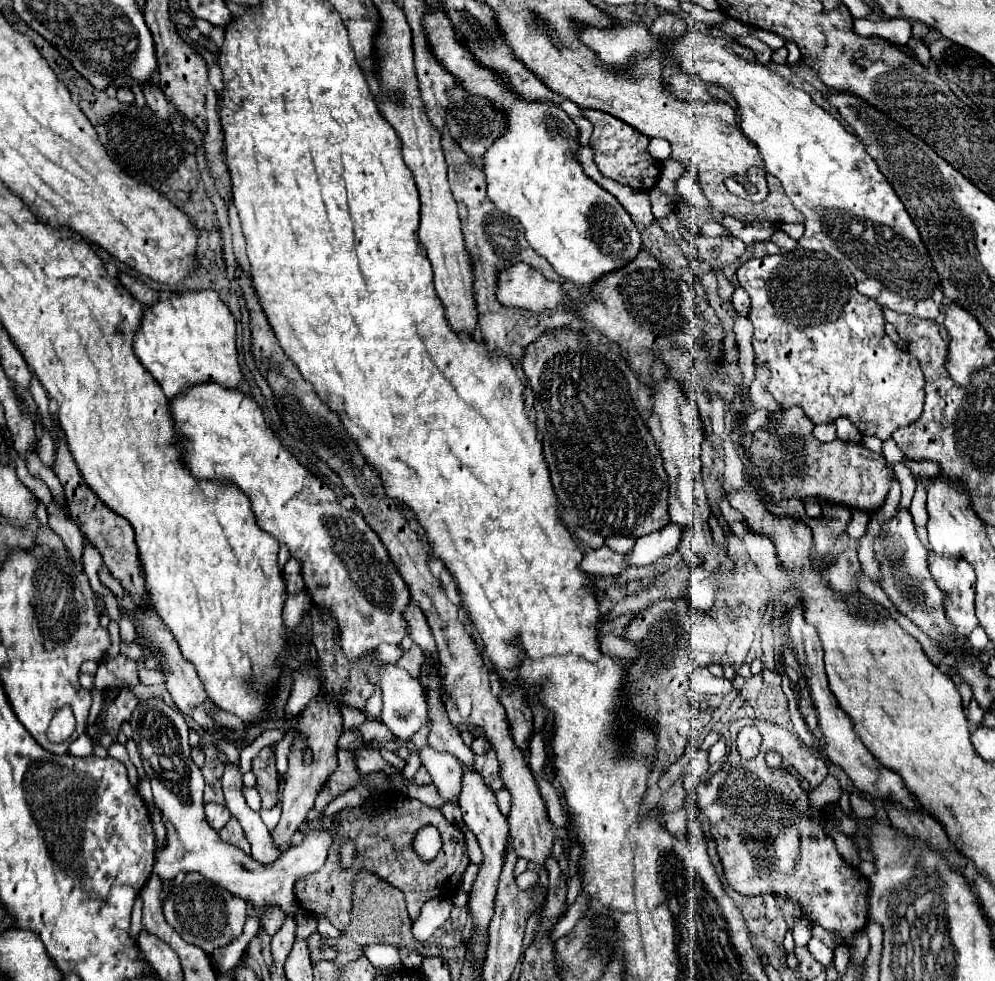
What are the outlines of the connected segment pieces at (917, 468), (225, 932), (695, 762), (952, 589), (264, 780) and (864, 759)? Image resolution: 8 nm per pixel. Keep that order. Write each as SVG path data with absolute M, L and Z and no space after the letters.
M905 460L903 462L909 470L911 470L911 474L915 476L915 478L933 478L933 476L937 476L939 472L941 472L941 468L939 468L939 464L935 464L933 460Z
M187 874L185 884L179 888L173 888L169 898L163 902L163 914L165 920L187 940L189 944L201 946L207 954L211 954L215 948L227 946L231 940L239 938L243 934L243 924L247 916L247 904L233 896L231 892L213 886L211 882L199 882L205 880L201 874Z
M699 750L699 752L695 754L695 758L689 762L687 772L693 774L693 776L701 776L701 774L707 772L707 768L709 768L709 764L707 764L707 752Z
M931 552L929 568L937 586L947 594L947 620L957 628L957 632L965 636L971 634L979 626L975 616L975 572L971 564Z
M269 748L269 758L257 756L253 762L253 772L257 774L257 790L261 794L263 808L271 808L271 784L279 782L279 774L275 768L275 748Z
M789 588L775 594L773 600L775 600L775 610L773 610L771 626L775 636L775 666L783 678L783 692L787 694L787 700L789 700L789 712L791 712L795 734L813 752L841 766L843 772L855 784L855 788L859 788L861 792L871 794L875 800L881 800L883 796L895 796L895 800L899 800L903 808L911 808L911 812L925 812L919 800L915 800L915 796L907 792L903 778L897 772L891 772L891 768L887 770L887 766L879 764L879 760L865 748L865 744L853 732L853 722L839 708L835 696L829 692L829 684L827 684L827 676L823 668L821 642L815 628L807 626L803 618L799 592L795 588Z

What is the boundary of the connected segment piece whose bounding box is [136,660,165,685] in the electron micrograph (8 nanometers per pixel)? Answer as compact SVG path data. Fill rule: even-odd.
M136 660L139 670L140 683L144 685L164 684L164 676L157 669L147 669L144 667L142 660Z

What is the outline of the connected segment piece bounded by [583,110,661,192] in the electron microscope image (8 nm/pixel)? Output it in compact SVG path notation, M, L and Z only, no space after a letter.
M583 110L583 114L595 126L595 130L591 134L591 146L595 150L595 162L597 162L601 174L617 180L619 184L631 186L635 190L645 190L645 192L651 190L659 180L661 162L651 158L651 154L647 152L649 138L643 136L641 132L637 132L635 128L631 128L629 124L625 124L623 120L617 120L615 116L609 116L607 112Z

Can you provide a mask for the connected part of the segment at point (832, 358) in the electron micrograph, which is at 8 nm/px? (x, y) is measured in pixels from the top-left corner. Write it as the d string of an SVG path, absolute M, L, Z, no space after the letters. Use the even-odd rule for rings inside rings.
M803 248L785 254L767 254L743 264L737 270L737 280L751 298L749 320L755 328L755 362L769 364L769 392L779 406L803 406L813 424L847 416L861 436L877 436L883 442L889 440L897 428L913 424L921 416L925 378L919 362L909 352L901 352L885 334L885 318L879 304L859 294L853 274L835 258Z

